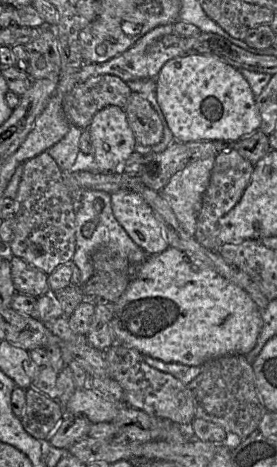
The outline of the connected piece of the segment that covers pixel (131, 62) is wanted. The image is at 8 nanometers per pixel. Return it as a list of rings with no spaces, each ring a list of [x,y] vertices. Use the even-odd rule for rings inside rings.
[[[173,24],[158,26],[143,37],[138,39],[125,52],[100,63],[85,63],[78,72],[78,83],[83,83],[87,79],[98,75],[113,75],[122,79],[124,82],[140,80],[140,79],[155,79],[161,70],[162,66],[170,59],[191,54],[199,54],[194,49],[181,49],[176,46],[165,46],[162,43],[162,38],[165,35],[173,33]]]

